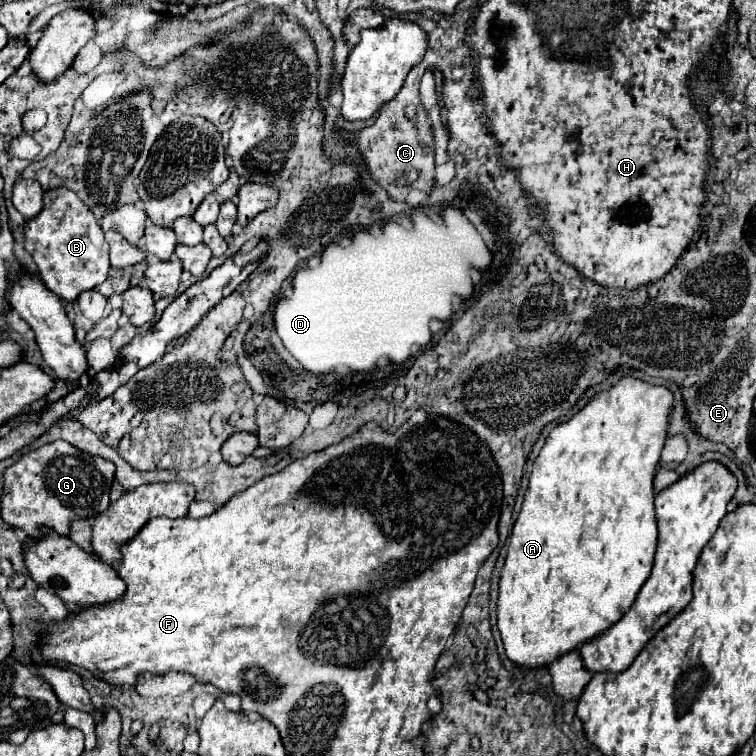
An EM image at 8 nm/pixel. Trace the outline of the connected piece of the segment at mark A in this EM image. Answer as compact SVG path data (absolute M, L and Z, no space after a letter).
M624 376L618 380L618 384L610 386L608 390L594 394L590 398L590 402L578 414L574 414L570 420L554 426L554 430L548 434L546 444L542 446L538 458L534 460L528 492L524 496L522 510L514 522L514 530L512 530L512 536L508 542L506 564L504 564L502 576L500 576L498 628L500 628L500 636L502 636L508 658L512 658L512 662L516 662L518 666L530 666L530 668L546 666L554 658L562 656L564 652L570 652L570 650L582 646L582 642L604 632L630 608L638 590L650 576L650 570L654 564L654 552L656 552L656 544L658 544L658 524L656 524L656 510L654 510L654 476L656 476L660 454L662 454L662 448L664 448L664 442L668 436L666 430L668 430L668 422L670 422L670 416L674 410L672 404L674 404L674 396L666 386L656 386L656 384L648 384L648 382L632 378L632 376Z

